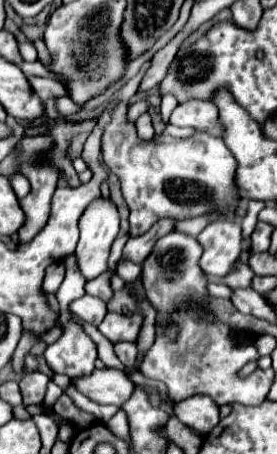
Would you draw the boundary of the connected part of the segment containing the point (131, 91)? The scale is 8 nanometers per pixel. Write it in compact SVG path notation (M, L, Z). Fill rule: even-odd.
M143 71L139 75L135 75L133 79L129 79L119 91L115 91L109 101L97 105L95 109L87 110L82 109L76 114L75 121L72 122L84 122L91 119L98 120L102 113L106 110L108 105L115 103L115 109L111 111L111 121L107 123L102 136L102 156L105 165L119 177L119 183L121 183L121 193L127 201L127 207L131 211L129 215L129 233L131 237L137 237L137 235L143 235L149 231L149 227L163 219L163 217L171 217L175 221L185 221L185 219L195 219L195 217L201 217L201 215L217 215L219 219L237 219L235 217L235 211L239 207L239 191L237 191L237 185L235 185L235 171L237 171L237 161L233 157L233 153L225 147L223 139L215 139L207 133L195 133L191 137L185 137L185 139L175 139L171 135L161 135L159 139L153 139L153 141L141 141L135 133L135 125L127 121L127 105L131 101L131 97L137 93L139 89L139 83L141 83L141 77L143 77Z

